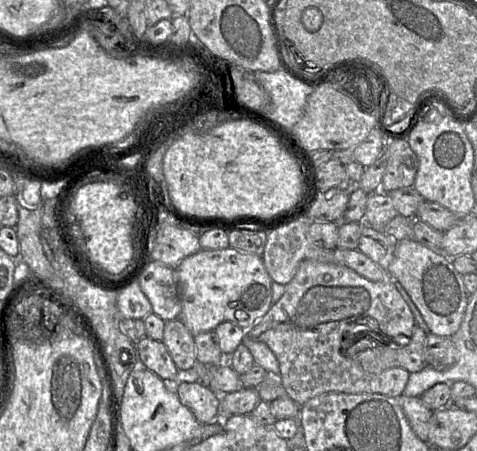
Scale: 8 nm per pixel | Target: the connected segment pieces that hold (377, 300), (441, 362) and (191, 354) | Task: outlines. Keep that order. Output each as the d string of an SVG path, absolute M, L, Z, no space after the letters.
M303 260L294 278L285 285L282 297L250 330L244 331L246 336L265 343L272 350L279 362L281 382L288 396L301 407L310 399L329 392L382 394L388 397L403 395L410 375L407 370L394 367L377 374L368 373L356 360L356 354L348 357L345 352L364 337L387 347L405 346L411 340L413 328L413 314L392 280L373 282L342 265Z
M429 332L426 335L423 358L426 367L444 371L457 362L459 354L451 337L438 336Z
M178 320L165 321L163 343L179 371L190 370L196 363L194 337Z

